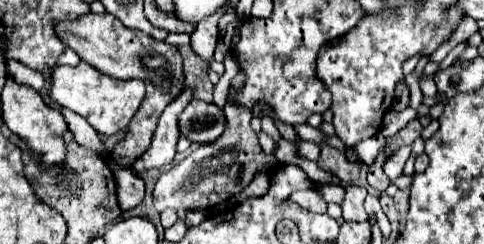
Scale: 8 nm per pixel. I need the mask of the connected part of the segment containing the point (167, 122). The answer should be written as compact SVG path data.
M188 86L162 112L150 148L144 152L144 156L140 160L134 162L136 170L142 172L142 170L148 170L148 168L162 168L162 166L168 166L174 160L176 142L180 138L180 130L176 128L176 122L178 122L180 110L184 110L184 106L188 106L188 100L192 100L192 98L194 98L194 88Z

